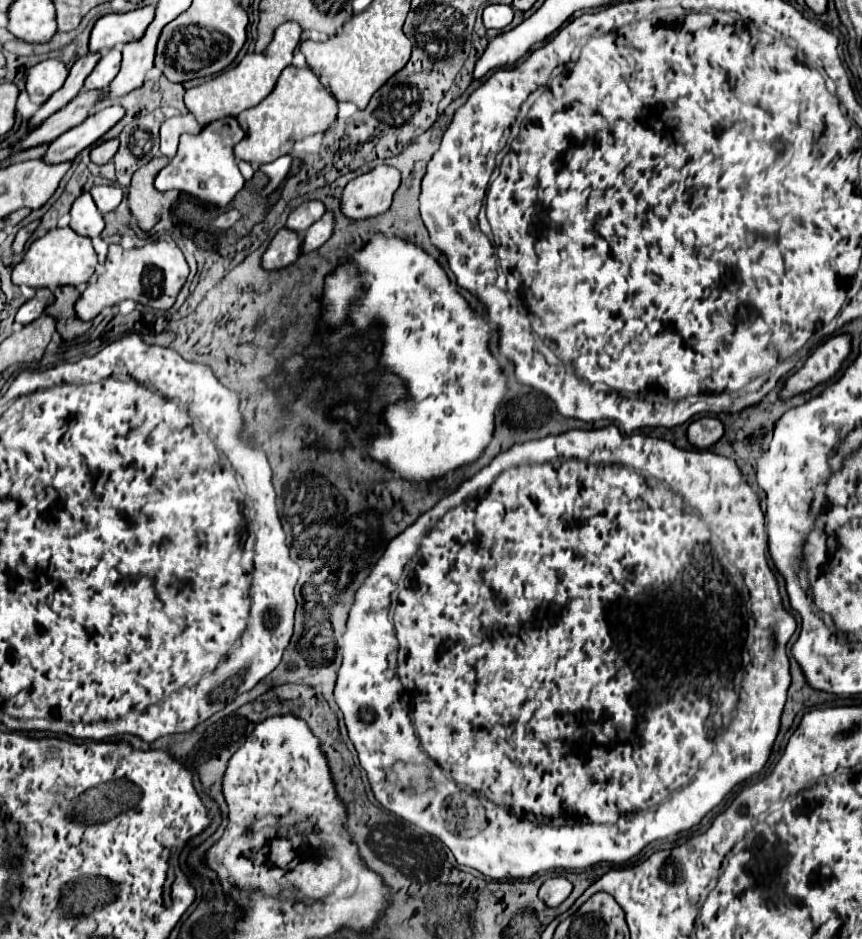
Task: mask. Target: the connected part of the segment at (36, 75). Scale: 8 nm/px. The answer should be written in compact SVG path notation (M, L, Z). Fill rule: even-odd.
M42 60L40 64L32 66L26 80L26 92L30 100L42 106L56 90L62 88L68 76L68 68L62 60Z

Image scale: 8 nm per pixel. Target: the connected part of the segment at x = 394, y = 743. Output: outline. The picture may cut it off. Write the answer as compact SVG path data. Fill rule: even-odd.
M606 426L600 430L570 430L560 436L546 436L542 440L524 442L518 446L512 446L510 450L498 454L486 468L482 468L476 476L466 480L456 492L442 498L430 512L422 514L412 526L408 526L402 534L398 534L384 550L382 558L374 566L372 574L364 580L364 586L356 592L356 602L350 610L348 628L344 634L342 650L344 660L342 668L338 672L334 698L338 708L344 714L344 722L348 728L348 736L358 752L360 766L366 770L372 792L376 800L390 810L392 814L412 822L414 826L420 826L432 836L438 836L448 850L454 854L456 862L468 868L474 868L482 872L484 876L490 876L494 880L502 878L530 878L536 872L555 871L559 869L586 869L594 866L602 860L610 862L624 862L632 856L636 856L646 844L660 839L676 836L682 830L688 830L696 826L714 806L722 802L722 798L740 782L748 780L752 774L760 772L766 764L772 744L776 740L778 728L780 728L780 716L786 702L786 690L790 686L790 662L786 656L786 644L792 638L796 630L796 620L792 612L786 612L782 608L782 598L778 594L778 582L768 566L766 560L766 546L768 546L768 534L766 534L766 522L764 512L760 508L760 500L756 492L746 484L742 478L738 466L710 450L680 450L674 444L660 440L660 438L648 438L648 436L626 436L620 434L616 426ZM454 792L454 800L460 808L468 808L468 816L454 804L450 804L448 796Z

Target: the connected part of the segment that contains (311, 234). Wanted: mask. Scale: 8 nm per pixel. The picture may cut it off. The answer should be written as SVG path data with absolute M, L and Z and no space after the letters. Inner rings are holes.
M324 214L318 222L314 222L314 226L310 226L310 230L304 236L304 246L300 254L318 250L332 236L332 226L334 226L334 218L330 214Z

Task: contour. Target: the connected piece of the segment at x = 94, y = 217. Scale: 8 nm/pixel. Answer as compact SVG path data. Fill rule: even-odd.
M84 192L70 210L72 222L70 228L74 228L80 236L88 236L88 238L96 238L100 236L100 232L104 230L104 220L100 210L96 208L92 196L88 192Z

